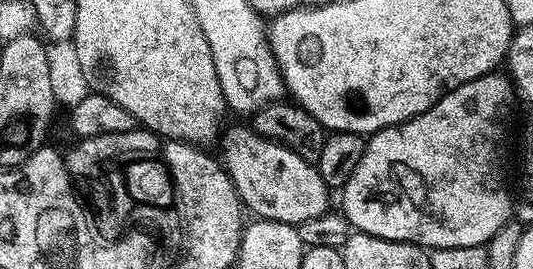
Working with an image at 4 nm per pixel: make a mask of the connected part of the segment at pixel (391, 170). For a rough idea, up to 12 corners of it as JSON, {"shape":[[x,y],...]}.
{"shape":[[484,73],[372,134],[358,233],[429,251],[510,221],[513,82]]}

